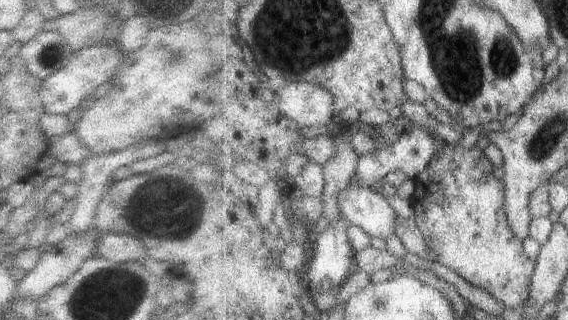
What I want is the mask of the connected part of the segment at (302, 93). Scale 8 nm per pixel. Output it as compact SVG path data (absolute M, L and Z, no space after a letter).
M305 81L287 82L276 94L276 105L280 114L284 114L288 119L296 121L300 127L326 126L330 123L333 110L333 93L324 86Z

